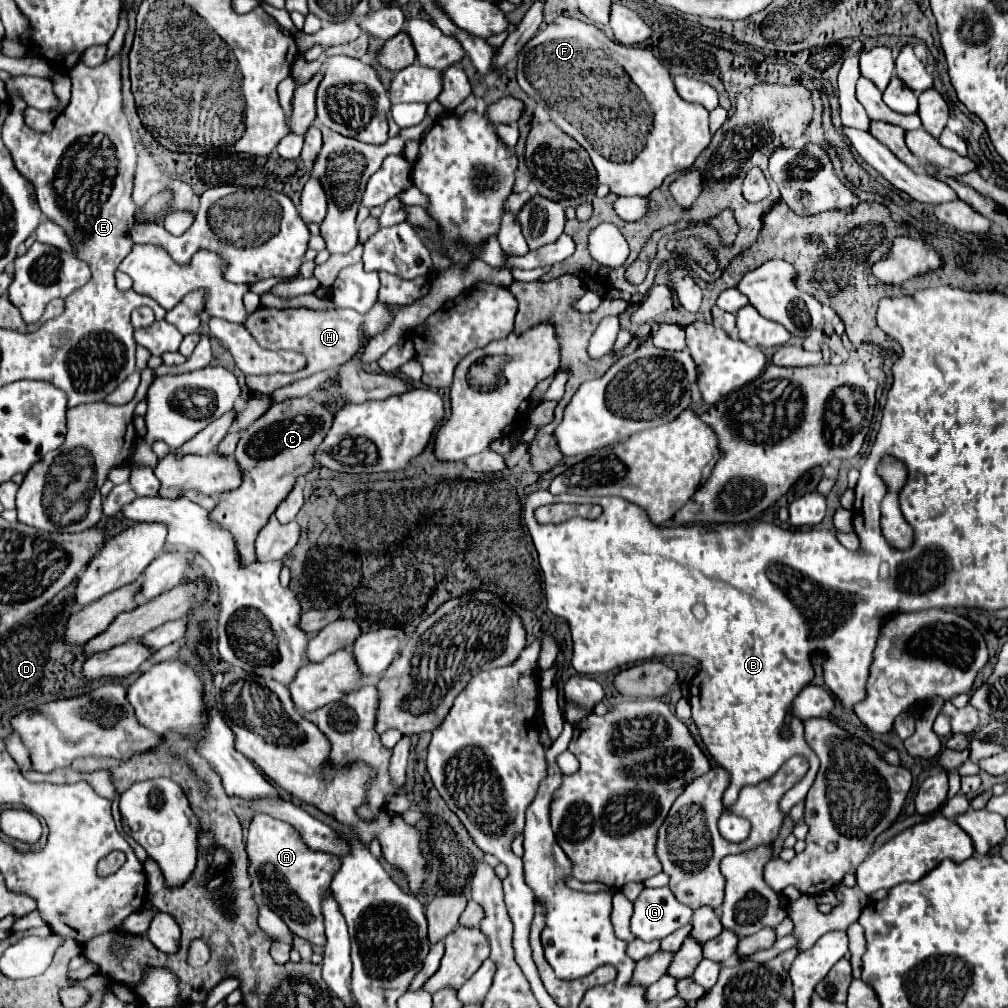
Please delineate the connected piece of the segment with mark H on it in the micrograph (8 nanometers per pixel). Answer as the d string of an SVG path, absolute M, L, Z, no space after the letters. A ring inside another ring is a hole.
M376 301L374 309L368 311L366 315L360 315L352 309L304 309L304 307L268 309L268 307L258 307L244 321L246 329L258 341L258 345L264 349L296 349L310 361L310 365L306 369L298 371L296 375L284 375L284 373L248 375L246 385L252 391L268 395L284 385L290 385L290 383L304 379L304 377L310 377L312 373L340 367L340 365L348 363L372 337L386 331L390 321L392 321L392 311L390 311L388 303L382 303L382 301ZM360 331L364 333L366 339L360 337Z

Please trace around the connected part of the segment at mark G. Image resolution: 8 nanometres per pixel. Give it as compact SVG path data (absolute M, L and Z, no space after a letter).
M668 887L644 889L634 901L632 933L642 941L664 939L692 919L692 909L680 905Z

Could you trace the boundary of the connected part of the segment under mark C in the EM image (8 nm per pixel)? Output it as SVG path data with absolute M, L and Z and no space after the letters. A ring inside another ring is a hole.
M296 397L274 403L258 421L254 421L240 437L236 461L244 471L244 481L238 489L220 495L220 503L210 517L224 525L238 541L238 553L244 561L254 561L254 543L260 529L268 523L276 507L294 489L298 477L314 469L316 445L332 427L336 411L344 403L326 403L316 397Z

